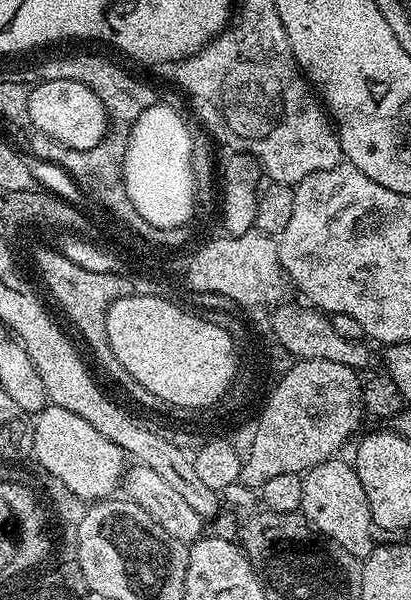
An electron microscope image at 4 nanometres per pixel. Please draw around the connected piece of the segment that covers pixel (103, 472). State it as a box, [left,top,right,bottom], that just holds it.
[32,403,127,500]

